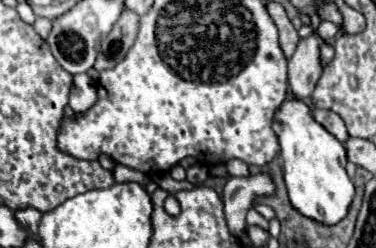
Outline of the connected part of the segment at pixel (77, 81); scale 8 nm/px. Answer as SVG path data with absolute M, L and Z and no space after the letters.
M76 74L74 76L74 86L70 92L70 108L76 114L84 114L90 110L98 100L96 94L96 82L88 74Z

